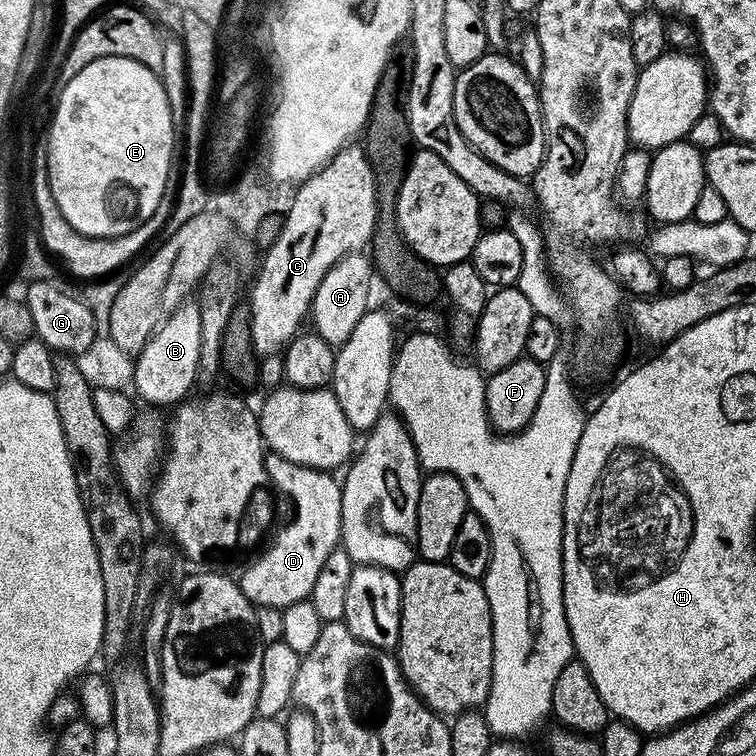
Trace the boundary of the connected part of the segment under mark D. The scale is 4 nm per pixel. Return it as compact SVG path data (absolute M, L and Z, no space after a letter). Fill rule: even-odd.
M275 454L265 455L264 465L275 495L292 507L292 517L288 524L275 529L264 551L238 576L238 583L242 594L253 606L261 604L285 609L294 602L311 597L318 570L322 570L322 562L326 562L326 558L330 558L330 554L341 543L341 485L337 477L335 480L332 477L335 475L327 471L296 465Z

